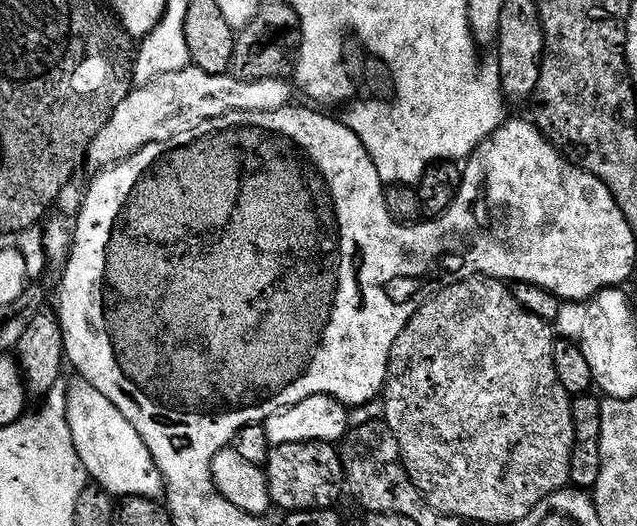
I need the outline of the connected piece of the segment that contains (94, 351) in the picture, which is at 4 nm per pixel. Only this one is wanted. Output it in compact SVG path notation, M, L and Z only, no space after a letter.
M289 105L278 110L231 112L224 114L221 118L212 118L199 123L197 126L190 126L189 129L181 131L176 138L170 141L147 144L142 150L135 152L130 158L126 158L124 162L102 169L98 173L101 175L90 184L89 191L85 194L85 203L82 204L81 215L77 218L77 230L75 226L71 234L69 261L63 268L65 276L61 280L61 303L57 306L58 311L56 310L61 320L61 330L65 334L65 356L68 365L73 365L78 370L76 373L82 379L89 381L103 396L107 396L107 399L115 404L119 412L123 416L127 416L127 420L131 420L135 432L139 432L139 436L143 436L143 444L147 444L155 464L161 469L161 475L165 477L165 483L173 482L173 506L181 506L181 490L185 490L185 482L181 482L181 478L185 478L185 466L189 466L189 462L209 462L209 454L218 454L220 450L226 449L232 443L229 441L244 426L249 426L252 422L264 423L266 418L278 410L297 405L309 397L320 394L325 394L337 402L342 402L349 408L365 406L376 394L378 397L384 391L389 380L389 357L393 351L395 340L405 330L401 327L401 322L407 325L411 317L411 310L408 305L404 310L397 310L401 302L393 306L395 298L385 302L385 298L381 298L381 294L377 294L377 290L369 290L369 242L365 242L365 246L361 246L361 250L357 250L357 254L353 254L353 258L349 258L349 254L345 254L345 262L337 262L337 266L333 266L333 214L329 214L329 198L325 198L325 186L321 186L321 178L317 178L317 174L313 174L313 166L309 166L309 162L313 162L313 158L305 158L305 154L301 154L301 150L293 150L293 142L289 142L289 122L293 122L293 114L289 114Z

